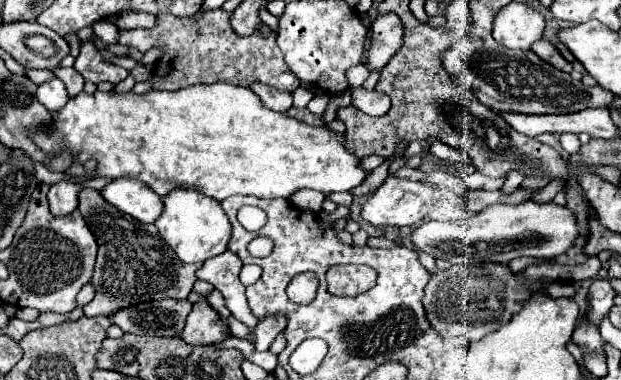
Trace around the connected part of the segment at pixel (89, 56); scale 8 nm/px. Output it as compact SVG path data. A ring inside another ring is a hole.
M84 42L80 48L80 56L74 62L74 68L90 82L98 84L98 82L110 82L110 84L118 84L128 76L128 70L106 64L100 56L100 52L96 50L96 46L92 42Z

